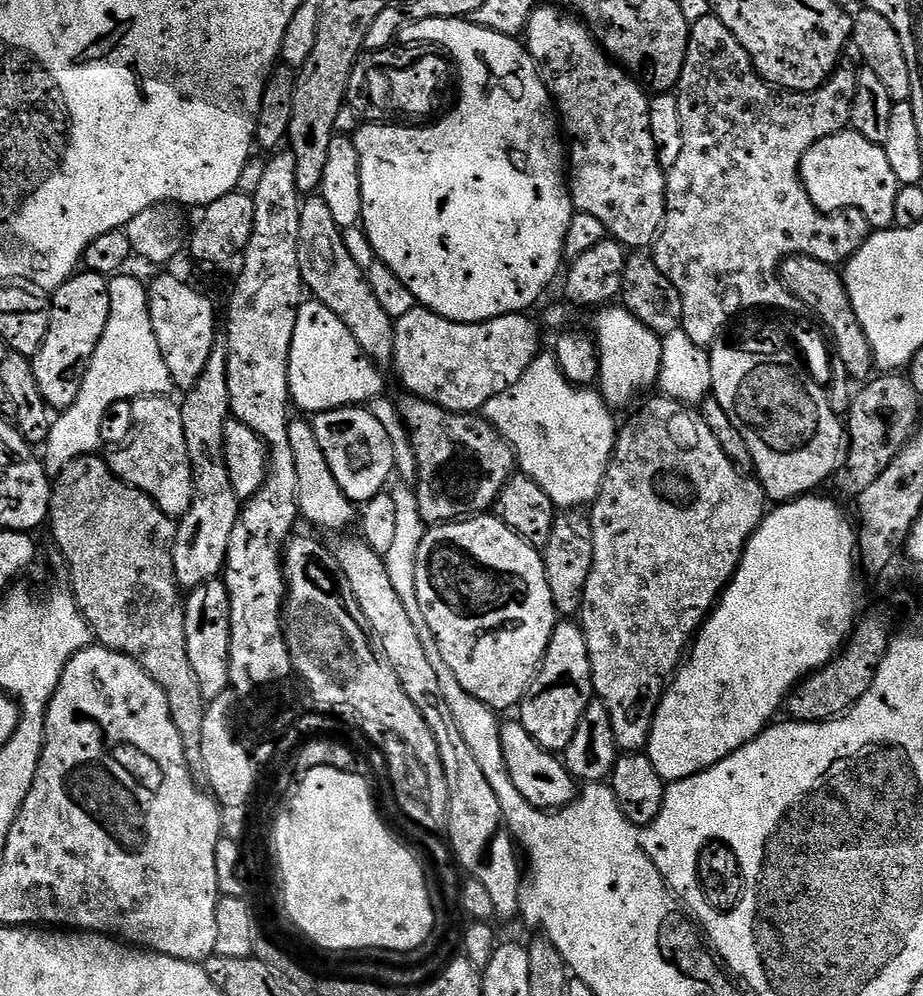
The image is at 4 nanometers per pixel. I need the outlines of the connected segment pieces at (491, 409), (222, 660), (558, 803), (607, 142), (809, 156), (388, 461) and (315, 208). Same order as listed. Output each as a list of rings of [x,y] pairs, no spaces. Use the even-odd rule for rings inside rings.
[[[541,351],[534,362],[526,366],[526,374],[522,374],[518,382],[508,385],[506,390],[502,390],[502,394],[494,394],[494,398],[486,402],[482,415],[504,435],[505,442],[512,447],[519,471],[538,482],[538,486],[542,486],[542,490],[550,494],[557,509],[576,510],[591,505],[596,499],[606,478],[608,463],[612,460],[618,420],[616,424],[612,417],[615,416],[613,409],[608,407],[599,391],[572,384],[565,378],[551,351]]]
[[[223,579],[208,580],[202,586],[187,593],[184,606],[186,618],[186,654],[190,654],[190,667],[198,678],[204,701],[213,700],[225,695],[230,688],[230,594]]]
[[[519,719],[504,720],[500,725],[500,745],[502,746],[502,758],[506,770],[510,774],[510,782],[514,782],[518,794],[530,802],[530,806],[555,810],[564,808],[577,796],[578,784],[568,772],[563,759],[555,752],[547,752],[526,730],[526,726],[520,724]]]
[[[548,4],[534,10],[526,29],[526,47],[540,69],[540,77],[553,98],[563,135],[570,145],[570,175],[566,183],[572,194],[573,209],[599,218],[609,237],[625,249],[651,249],[664,224],[668,178],[658,160],[654,134],[650,132],[649,93],[600,47],[587,24],[563,7]]]
[[[845,130],[814,142],[800,163],[800,180],[806,194],[810,194],[810,202],[822,213],[853,208],[862,210],[873,229],[883,230],[894,225],[895,202],[902,186],[894,178],[894,169],[883,147],[870,142],[870,138],[862,138],[862,134]]]
[[[353,406],[317,412],[311,425],[338,486],[353,505],[362,506],[379,492],[385,491],[384,483],[388,475],[391,477],[394,472],[392,443],[390,438],[386,438],[386,430],[382,430],[382,425],[371,410],[364,406]]]
[[[312,194],[300,205],[300,225],[298,226],[298,270],[305,289],[311,299],[320,301],[338,318],[342,318],[342,326],[354,334],[358,346],[377,366],[391,365],[394,354],[394,321],[386,310],[374,298],[374,290],[370,290],[365,269],[350,258],[350,250],[346,250],[344,234],[330,215],[330,206],[326,206],[319,194]]]

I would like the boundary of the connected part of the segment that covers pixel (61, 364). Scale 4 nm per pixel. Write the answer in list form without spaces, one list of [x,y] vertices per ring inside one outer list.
[[[80,270],[61,288],[51,293],[50,330],[46,330],[46,338],[36,355],[31,357],[31,361],[34,366],[34,378],[38,381],[38,390],[42,390],[42,398],[53,410],[67,410],[74,406],[74,398],[78,398],[78,390],[82,390],[86,370],[110,318],[108,282],[107,276]]]

